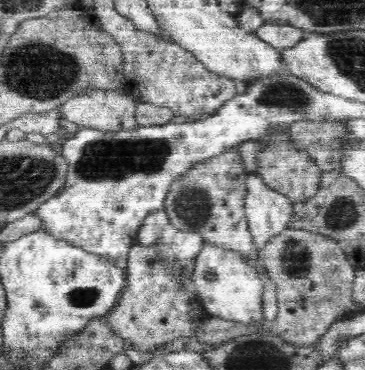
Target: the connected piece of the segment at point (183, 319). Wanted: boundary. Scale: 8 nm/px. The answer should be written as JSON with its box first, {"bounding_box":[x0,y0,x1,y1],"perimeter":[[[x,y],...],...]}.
{"bounding_box":[106,244,208,353],"perimeter":[[[135,244],[130,249],[129,260],[125,269],[126,282],[116,305],[106,315],[111,321],[112,329],[124,338],[124,341],[140,353],[156,353],[171,341],[194,339],[198,337],[203,322],[208,320],[208,313],[203,308],[201,297],[190,273],[184,273],[184,267],[178,258],[170,252],[156,247]]]}

